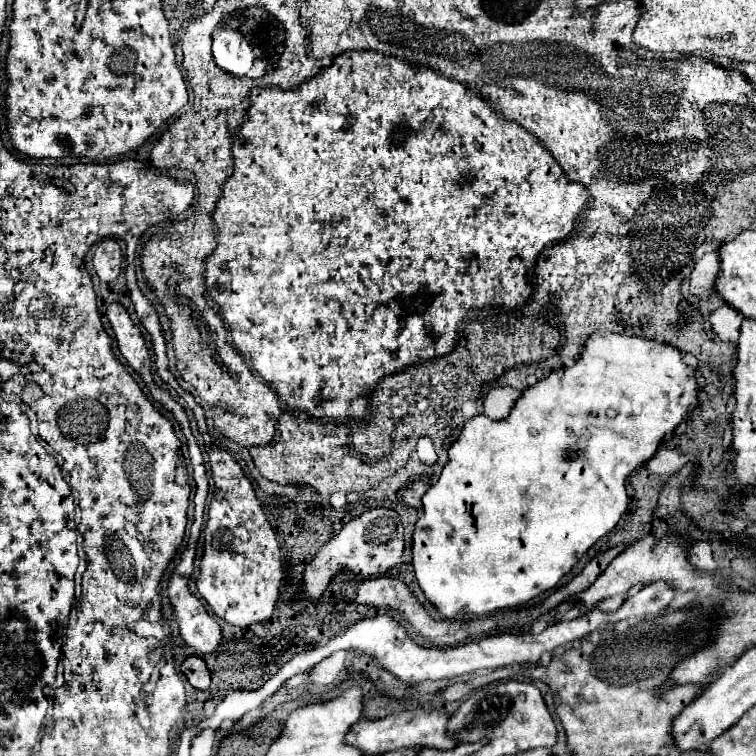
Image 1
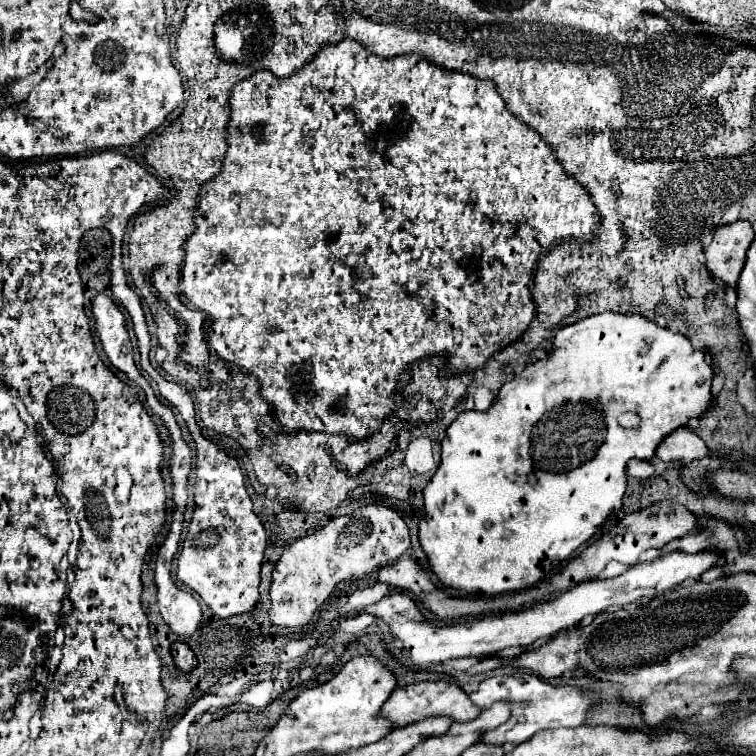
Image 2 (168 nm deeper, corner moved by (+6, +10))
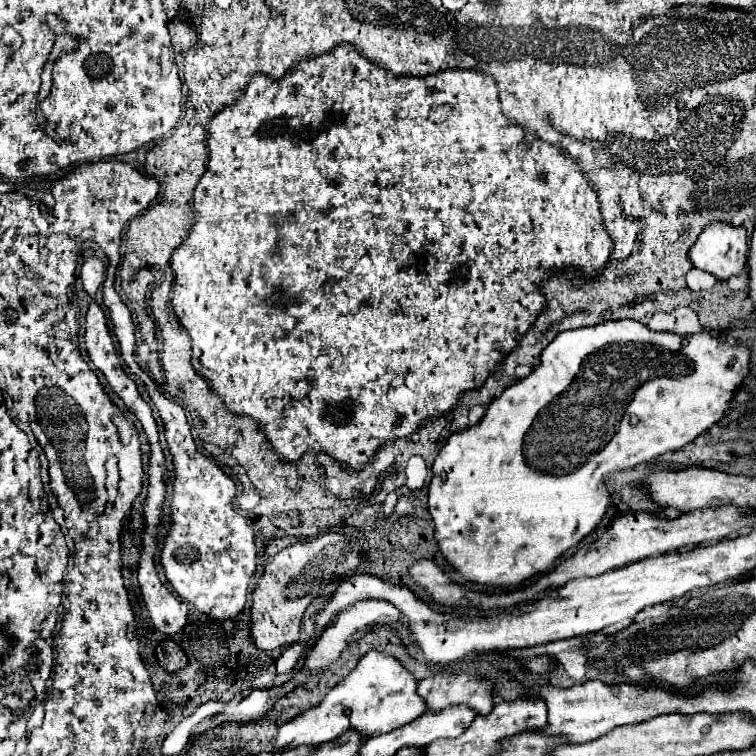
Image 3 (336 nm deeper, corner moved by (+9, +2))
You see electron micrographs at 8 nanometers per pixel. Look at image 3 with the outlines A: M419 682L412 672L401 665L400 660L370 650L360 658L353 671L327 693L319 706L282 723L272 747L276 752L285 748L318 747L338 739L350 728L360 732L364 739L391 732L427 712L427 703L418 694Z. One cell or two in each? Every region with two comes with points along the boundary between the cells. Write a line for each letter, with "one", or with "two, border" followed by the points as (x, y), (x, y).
A: one

